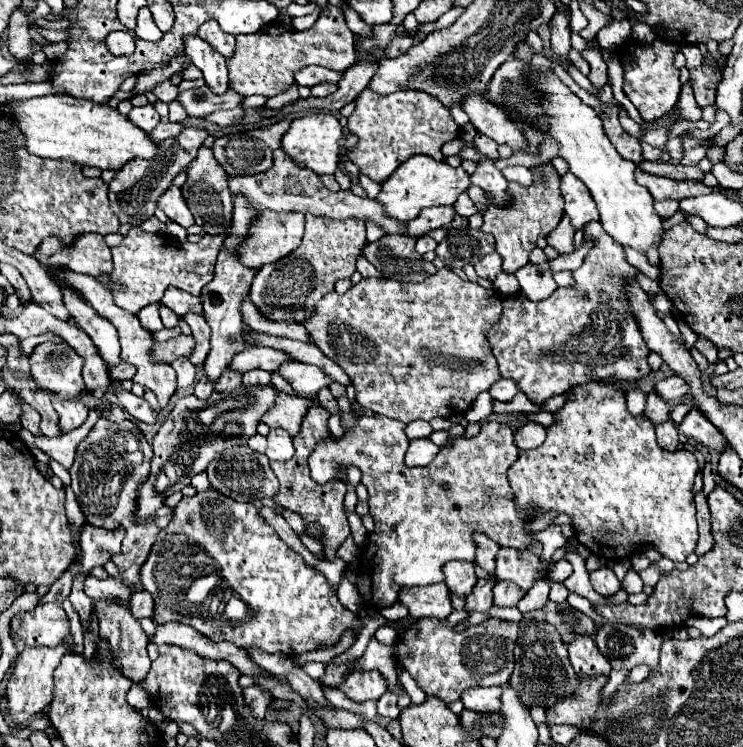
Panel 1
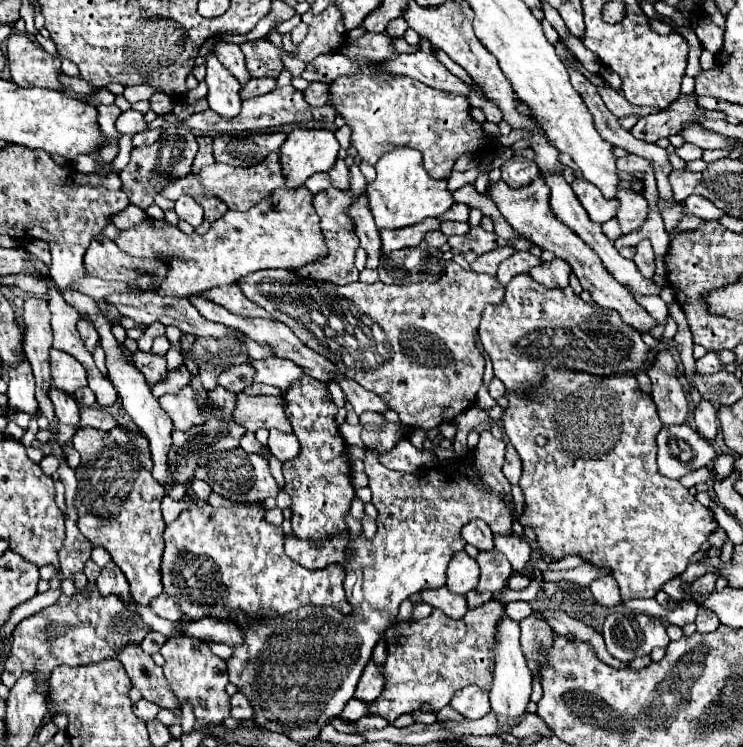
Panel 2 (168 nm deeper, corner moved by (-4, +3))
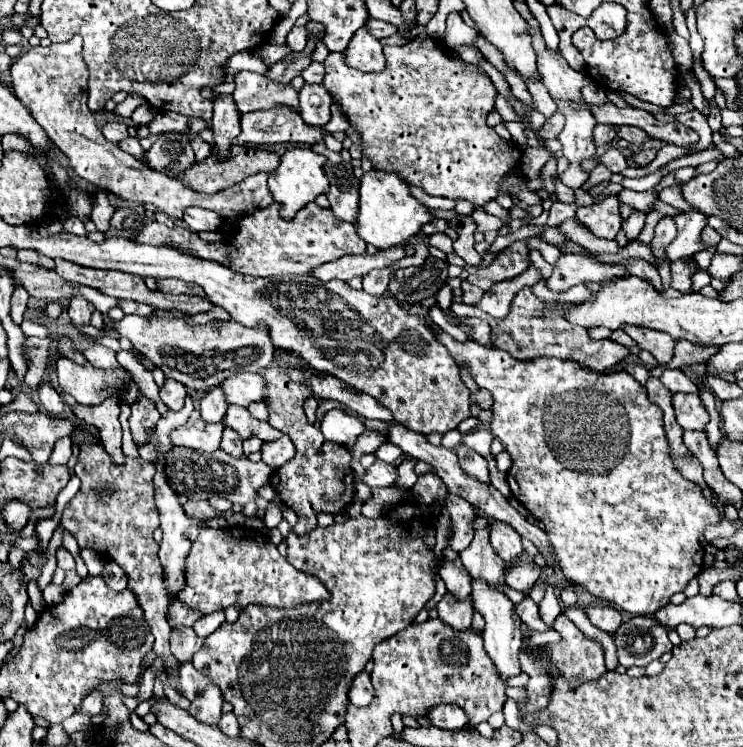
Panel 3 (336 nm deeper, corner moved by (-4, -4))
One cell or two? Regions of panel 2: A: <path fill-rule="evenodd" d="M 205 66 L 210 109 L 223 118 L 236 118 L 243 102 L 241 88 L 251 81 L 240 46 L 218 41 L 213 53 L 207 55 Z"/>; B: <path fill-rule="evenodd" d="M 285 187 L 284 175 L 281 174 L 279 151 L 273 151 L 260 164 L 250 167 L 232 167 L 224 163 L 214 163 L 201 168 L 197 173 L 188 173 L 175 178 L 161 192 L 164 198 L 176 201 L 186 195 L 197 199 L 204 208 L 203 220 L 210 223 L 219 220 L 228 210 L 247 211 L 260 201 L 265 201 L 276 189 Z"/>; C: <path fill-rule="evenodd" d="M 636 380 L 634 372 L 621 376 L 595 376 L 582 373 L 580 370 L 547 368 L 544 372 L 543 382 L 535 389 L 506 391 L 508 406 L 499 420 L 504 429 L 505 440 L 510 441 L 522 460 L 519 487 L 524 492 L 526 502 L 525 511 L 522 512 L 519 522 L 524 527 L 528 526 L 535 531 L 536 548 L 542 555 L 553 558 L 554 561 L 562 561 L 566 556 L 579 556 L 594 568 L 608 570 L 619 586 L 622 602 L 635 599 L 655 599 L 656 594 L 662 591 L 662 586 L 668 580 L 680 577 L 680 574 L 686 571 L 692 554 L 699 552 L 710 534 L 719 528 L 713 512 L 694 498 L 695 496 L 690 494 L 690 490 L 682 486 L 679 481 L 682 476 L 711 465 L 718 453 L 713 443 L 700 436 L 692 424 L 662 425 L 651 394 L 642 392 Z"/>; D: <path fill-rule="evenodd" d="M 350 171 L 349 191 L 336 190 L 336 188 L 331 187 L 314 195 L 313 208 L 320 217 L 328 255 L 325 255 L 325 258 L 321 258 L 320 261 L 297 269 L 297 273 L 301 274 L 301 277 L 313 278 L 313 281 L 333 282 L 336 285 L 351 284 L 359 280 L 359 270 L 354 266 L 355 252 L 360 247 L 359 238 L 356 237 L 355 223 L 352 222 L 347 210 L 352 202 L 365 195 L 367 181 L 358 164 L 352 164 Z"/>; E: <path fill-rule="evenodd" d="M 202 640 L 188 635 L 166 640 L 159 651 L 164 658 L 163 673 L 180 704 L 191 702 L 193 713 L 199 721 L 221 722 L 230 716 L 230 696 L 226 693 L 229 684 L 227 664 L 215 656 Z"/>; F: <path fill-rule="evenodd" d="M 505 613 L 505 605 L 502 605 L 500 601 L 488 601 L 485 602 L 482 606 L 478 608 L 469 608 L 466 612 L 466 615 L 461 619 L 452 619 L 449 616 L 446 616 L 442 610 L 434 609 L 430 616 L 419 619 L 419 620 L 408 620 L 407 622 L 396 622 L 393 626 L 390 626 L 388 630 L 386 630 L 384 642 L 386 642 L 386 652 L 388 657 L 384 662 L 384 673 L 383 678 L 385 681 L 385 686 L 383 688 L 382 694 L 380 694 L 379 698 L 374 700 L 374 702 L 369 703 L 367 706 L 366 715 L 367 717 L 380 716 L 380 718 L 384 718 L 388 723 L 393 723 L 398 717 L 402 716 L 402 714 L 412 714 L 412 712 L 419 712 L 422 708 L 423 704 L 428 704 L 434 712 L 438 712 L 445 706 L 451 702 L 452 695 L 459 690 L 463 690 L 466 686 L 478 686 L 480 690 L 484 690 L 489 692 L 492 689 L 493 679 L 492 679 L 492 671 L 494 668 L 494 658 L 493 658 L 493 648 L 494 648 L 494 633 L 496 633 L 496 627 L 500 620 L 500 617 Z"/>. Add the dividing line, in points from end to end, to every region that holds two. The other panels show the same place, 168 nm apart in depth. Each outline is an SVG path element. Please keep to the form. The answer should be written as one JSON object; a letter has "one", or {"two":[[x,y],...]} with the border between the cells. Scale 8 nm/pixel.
{"A":{"two":[[213,52],[215,57],[242,86]]},"B":{"two":[[197,199],[212,196],[219,199],[228,209]]},"C":{"two":[[662,425],[656,435],[657,468],[667,477],[678,480]]},"D":"one","E":"one","F":"one"}

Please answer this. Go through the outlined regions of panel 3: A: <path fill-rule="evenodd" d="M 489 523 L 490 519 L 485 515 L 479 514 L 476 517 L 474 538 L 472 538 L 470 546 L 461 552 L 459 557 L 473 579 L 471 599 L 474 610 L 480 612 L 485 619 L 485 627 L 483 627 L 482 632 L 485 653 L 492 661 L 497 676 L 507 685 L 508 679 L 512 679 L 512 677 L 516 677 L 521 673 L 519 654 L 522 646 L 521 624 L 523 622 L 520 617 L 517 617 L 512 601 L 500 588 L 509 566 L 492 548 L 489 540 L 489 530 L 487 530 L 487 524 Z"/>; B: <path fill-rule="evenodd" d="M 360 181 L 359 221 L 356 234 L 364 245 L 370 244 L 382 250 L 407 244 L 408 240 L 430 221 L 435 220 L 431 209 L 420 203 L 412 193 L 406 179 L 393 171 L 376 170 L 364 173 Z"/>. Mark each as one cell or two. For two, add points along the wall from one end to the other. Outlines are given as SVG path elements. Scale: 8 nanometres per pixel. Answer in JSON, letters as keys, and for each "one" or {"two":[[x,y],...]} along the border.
{"A":{"two":[[473,580],[483,580],[490,585],[499,587]]},"B":"one"}

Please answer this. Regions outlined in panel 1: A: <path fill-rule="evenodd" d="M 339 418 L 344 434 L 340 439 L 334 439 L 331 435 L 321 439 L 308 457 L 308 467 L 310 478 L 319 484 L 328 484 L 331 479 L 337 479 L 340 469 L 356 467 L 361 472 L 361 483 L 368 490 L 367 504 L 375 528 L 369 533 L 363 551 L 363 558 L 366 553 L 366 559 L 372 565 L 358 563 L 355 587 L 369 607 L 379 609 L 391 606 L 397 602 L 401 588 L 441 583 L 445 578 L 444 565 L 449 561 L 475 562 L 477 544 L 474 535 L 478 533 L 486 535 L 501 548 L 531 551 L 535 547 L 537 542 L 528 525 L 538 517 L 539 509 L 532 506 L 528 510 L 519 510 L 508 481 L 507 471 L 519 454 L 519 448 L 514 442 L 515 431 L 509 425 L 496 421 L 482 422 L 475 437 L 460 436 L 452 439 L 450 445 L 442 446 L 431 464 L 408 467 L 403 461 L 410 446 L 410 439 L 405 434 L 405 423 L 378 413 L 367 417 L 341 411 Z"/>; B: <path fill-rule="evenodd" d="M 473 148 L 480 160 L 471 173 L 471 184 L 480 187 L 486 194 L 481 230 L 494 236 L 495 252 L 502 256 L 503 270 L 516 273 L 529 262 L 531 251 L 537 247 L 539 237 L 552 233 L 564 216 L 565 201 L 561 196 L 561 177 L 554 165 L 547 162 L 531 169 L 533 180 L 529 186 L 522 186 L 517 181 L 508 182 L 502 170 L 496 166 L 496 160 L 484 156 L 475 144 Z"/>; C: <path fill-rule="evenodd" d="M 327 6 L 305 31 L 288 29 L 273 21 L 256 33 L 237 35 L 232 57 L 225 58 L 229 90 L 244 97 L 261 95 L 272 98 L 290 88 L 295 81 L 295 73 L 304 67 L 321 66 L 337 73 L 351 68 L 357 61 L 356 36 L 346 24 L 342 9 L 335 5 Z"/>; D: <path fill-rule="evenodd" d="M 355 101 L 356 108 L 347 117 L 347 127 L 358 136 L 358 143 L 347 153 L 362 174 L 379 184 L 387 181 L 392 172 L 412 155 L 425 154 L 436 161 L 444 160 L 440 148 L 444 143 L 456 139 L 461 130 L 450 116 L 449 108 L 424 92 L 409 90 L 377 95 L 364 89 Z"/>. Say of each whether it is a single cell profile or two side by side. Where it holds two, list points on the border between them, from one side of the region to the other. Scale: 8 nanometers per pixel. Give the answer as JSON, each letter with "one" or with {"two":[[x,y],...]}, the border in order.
{"A":"one","B":{"two":[[509,182],[506,190],[509,201],[501,206],[497,206],[491,197],[486,195]]},"C":"one","D":"one"}

